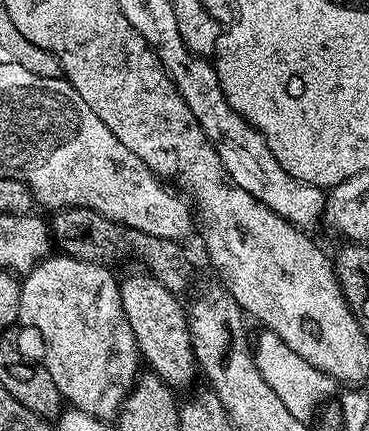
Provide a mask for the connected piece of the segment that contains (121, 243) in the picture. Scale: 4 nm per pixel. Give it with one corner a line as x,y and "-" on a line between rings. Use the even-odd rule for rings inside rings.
74,206
72,210
54,211
50,217
49,229
54,245
64,254
94,260
100,264
112,264
111,262
117,261
118,258
135,257
146,273
152,274
176,296
182,295
182,290
191,278
191,266
183,255
184,247
178,242
161,236
149,236
149,232
122,226
120,222
110,222
108,218
89,208

